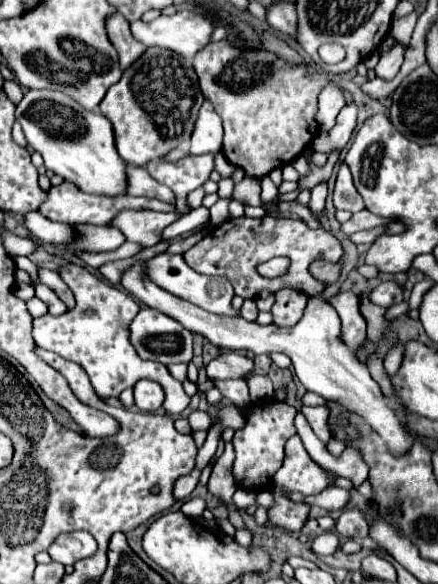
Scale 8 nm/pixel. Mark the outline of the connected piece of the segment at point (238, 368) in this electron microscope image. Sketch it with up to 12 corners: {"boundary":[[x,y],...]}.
{"boundary":[[237,352],[221,354],[206,366],[207,378],[245,378],[254,363]]}

